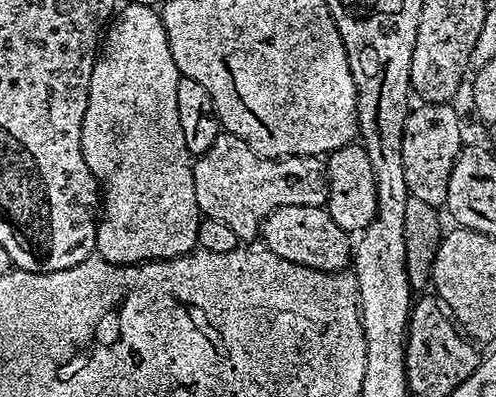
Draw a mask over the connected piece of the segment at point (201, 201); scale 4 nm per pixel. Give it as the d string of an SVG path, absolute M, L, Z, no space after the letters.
M222 133L208 149L193 162L194 197L200 206L203 218L222 221L234 229L237 240L257 238L262 220L278 207L315 204L321 198L322 187L308 184L304 179L312 179L316 171L304 157L283 159L261 159L246 141L237 135Z

